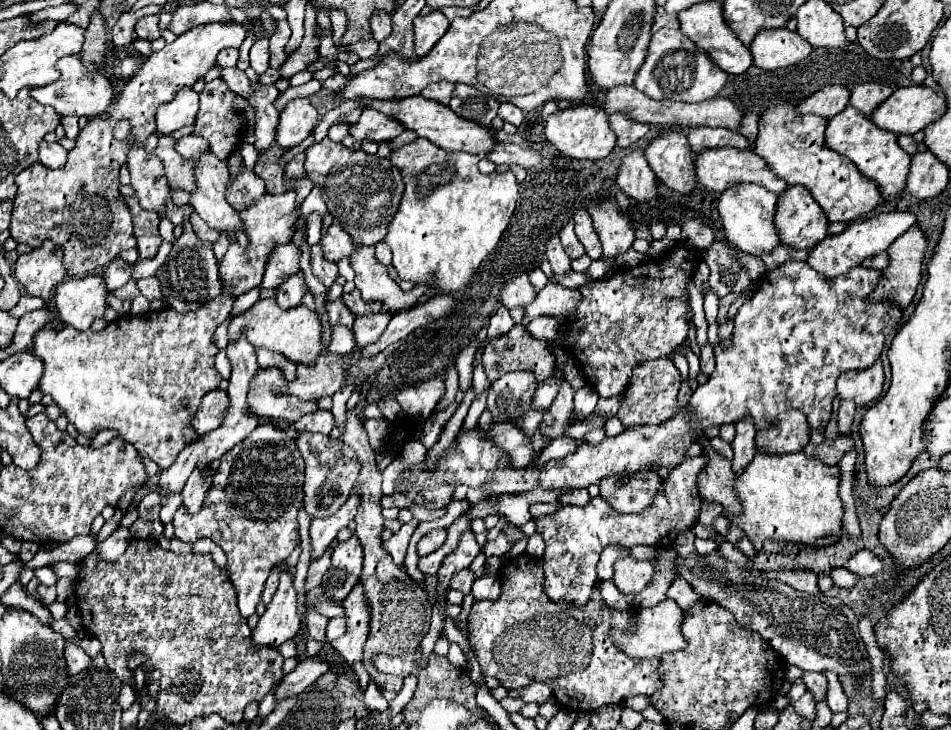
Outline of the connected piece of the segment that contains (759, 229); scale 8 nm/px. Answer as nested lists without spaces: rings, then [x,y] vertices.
[[[741,183],[741,185],[725,189],[719,195],[717,209],[721,215],[721,223],[725,227],[727,241],[747,255],[763,255],[763,253],[775,249],[779,245],[779,235],[777,235],[775,225],[773,225],[775,203],[777,203],[777,195],[769,193],[761,185]]]

